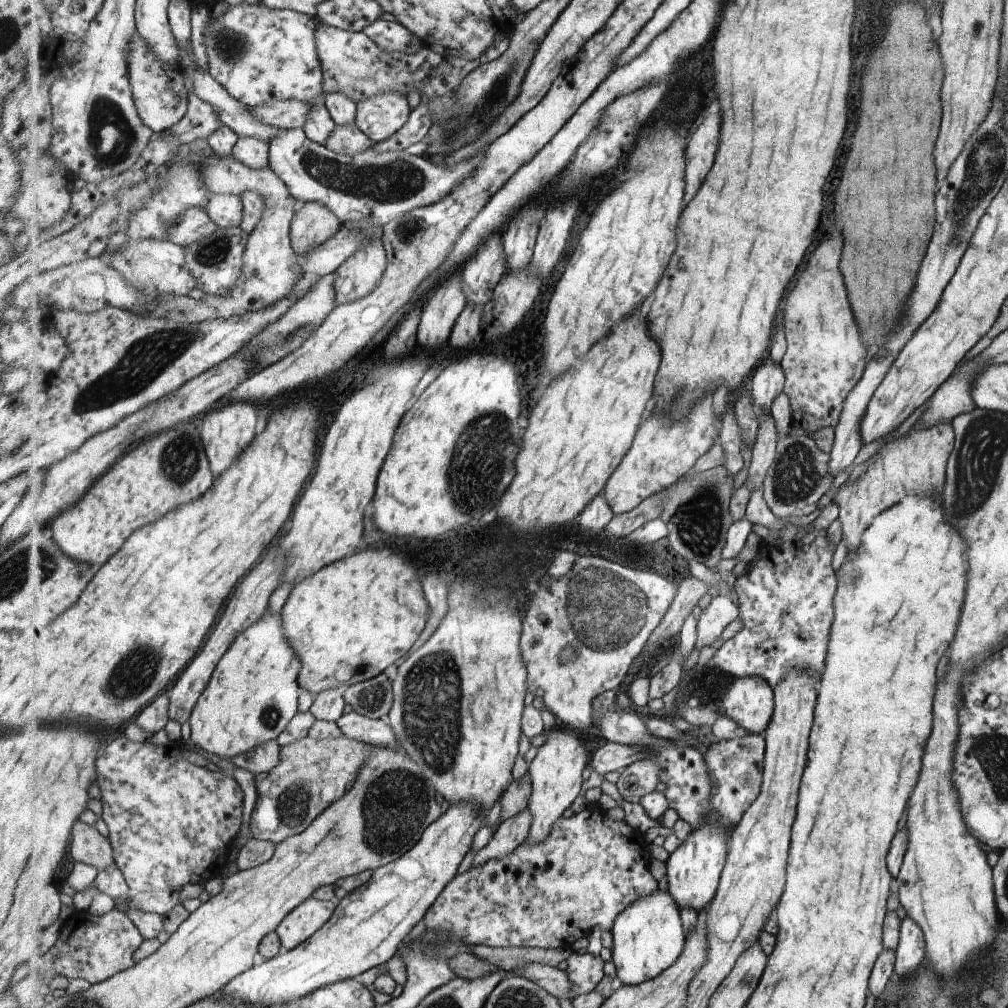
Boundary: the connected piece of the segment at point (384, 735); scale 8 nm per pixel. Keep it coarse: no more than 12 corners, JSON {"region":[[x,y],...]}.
{"region":[[352,710],[337,722],[345,737],[398,747],[398,736],[383,719]]}

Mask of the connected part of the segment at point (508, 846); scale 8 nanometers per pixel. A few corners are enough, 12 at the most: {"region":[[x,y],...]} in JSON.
{"region":[[527,808],[503,821],[473,867],[512,853],[528,840],[533,819]]}

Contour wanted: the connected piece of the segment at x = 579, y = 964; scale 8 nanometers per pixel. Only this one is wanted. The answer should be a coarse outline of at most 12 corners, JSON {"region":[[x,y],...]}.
{"region":[[573,952],[566,968],[573,995],[595,991],[605,978],[599,955]]}

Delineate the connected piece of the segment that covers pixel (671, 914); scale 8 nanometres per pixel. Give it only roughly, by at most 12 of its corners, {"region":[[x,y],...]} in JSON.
{"region":[[656,890],[616,918],[612,960],[625,985],[684,952],[676,898]]}

